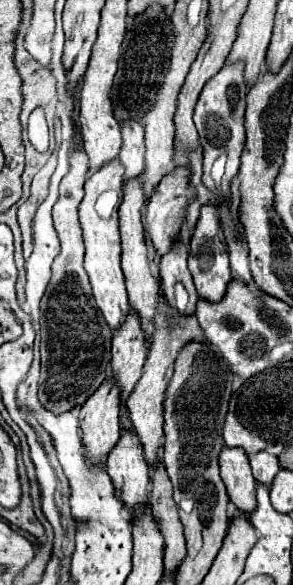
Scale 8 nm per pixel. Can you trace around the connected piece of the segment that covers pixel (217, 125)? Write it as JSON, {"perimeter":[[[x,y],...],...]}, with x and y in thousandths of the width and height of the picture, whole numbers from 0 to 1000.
{"perimeter":[[[829,106],[761,113],[686,154],[679,174],[666,181],[666,215],[679,226],[686,253],[693,253],[693,315],[713,325],[734,325],[734,315],[720,308],[720,280],[741,274],[747,263],[775,267],[768,297],[761,297],[761,325],[782,325],[788,308],[809,301],[823,284],[823,260],[836,250],[836,219],[829,219],[829,198],[836,198],[836,161],[843,147],[829,137]]]}

